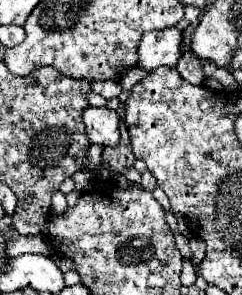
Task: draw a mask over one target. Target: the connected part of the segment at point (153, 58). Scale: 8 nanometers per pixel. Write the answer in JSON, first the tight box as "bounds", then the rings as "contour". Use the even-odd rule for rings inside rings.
{"bounds":[138,27,182,71],"contour":[[[166,27],[162,31],[144,33],[138,47],[138,67],[152,71],[160,65],[176,67],[182,57],[182,31],[178,27]]]}

